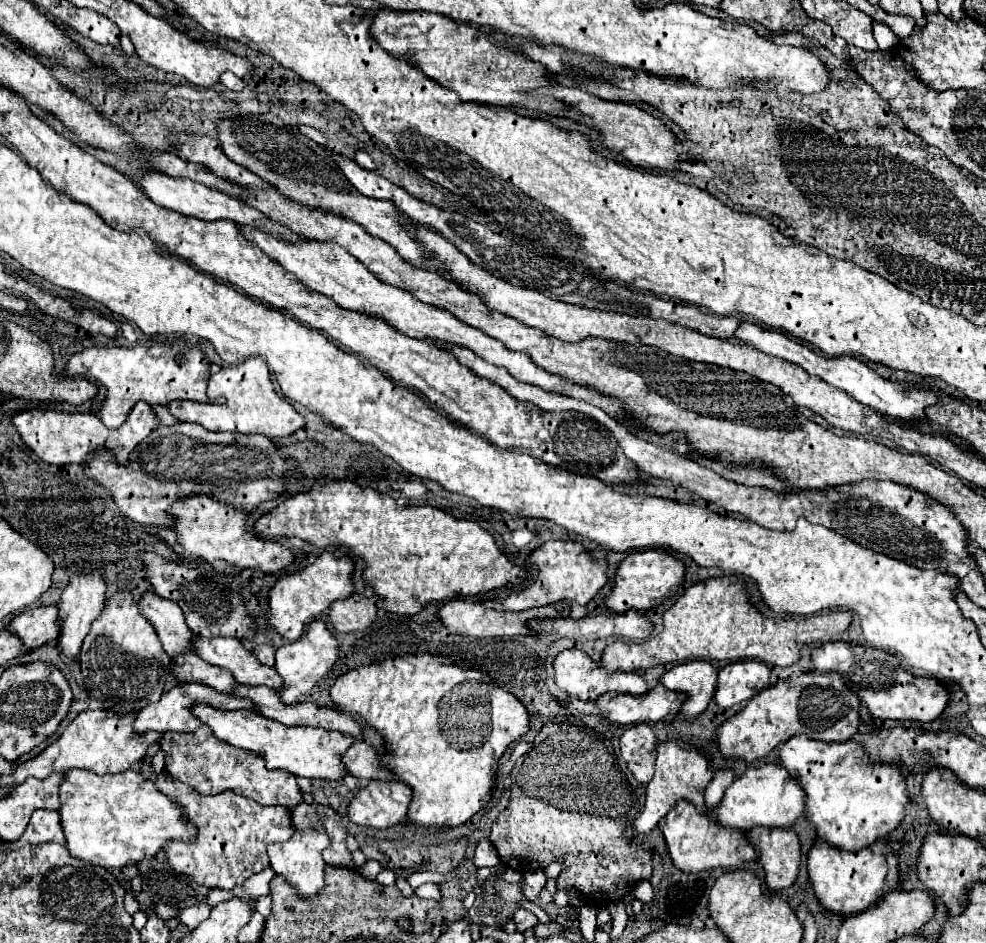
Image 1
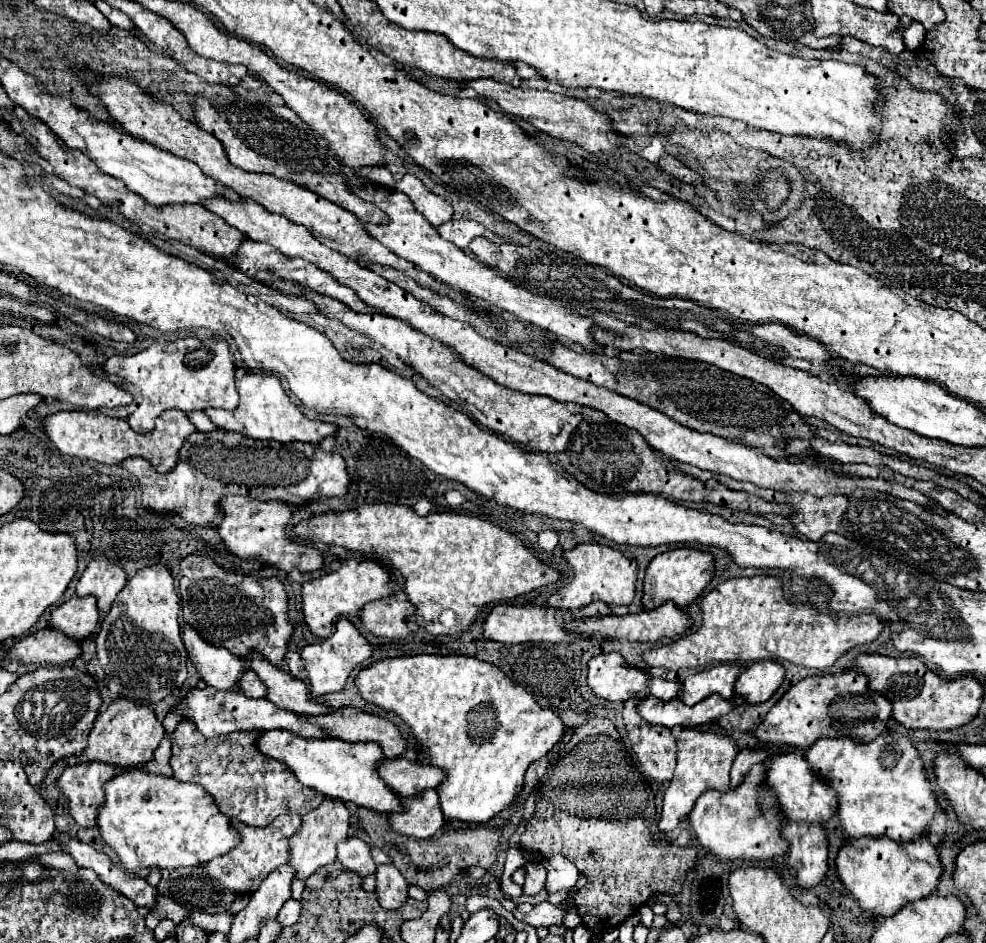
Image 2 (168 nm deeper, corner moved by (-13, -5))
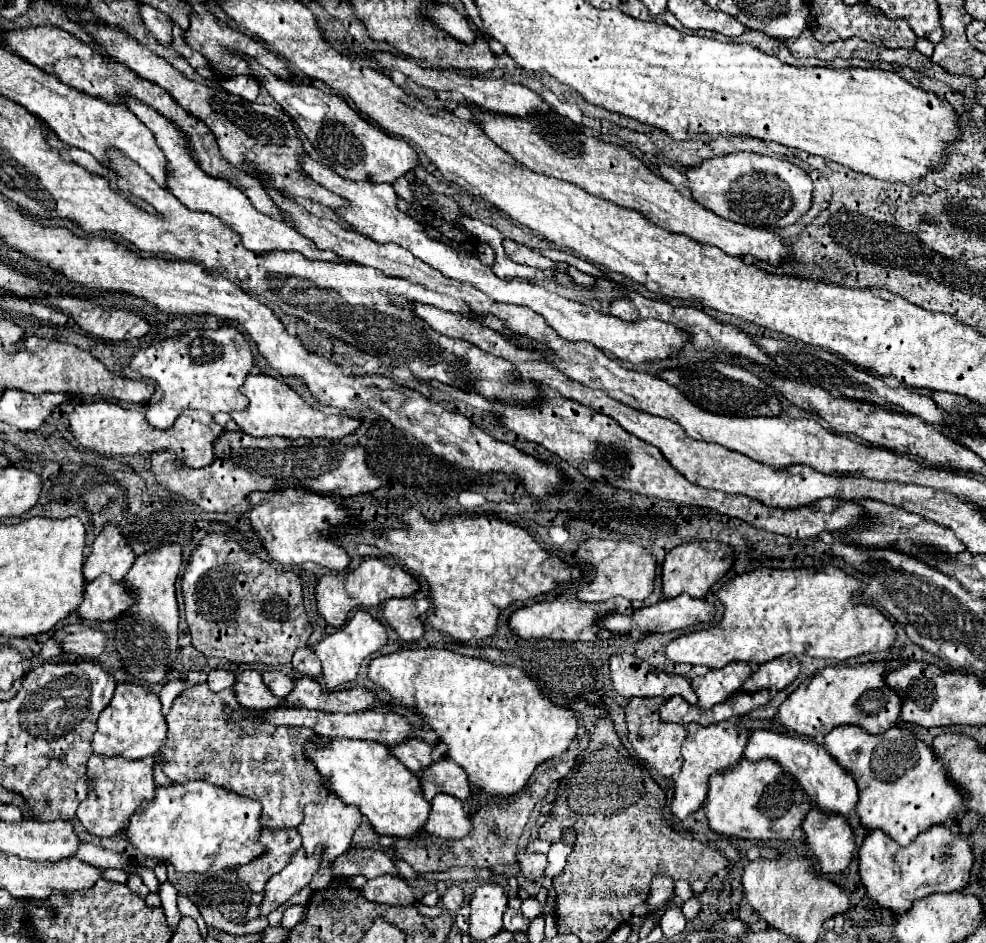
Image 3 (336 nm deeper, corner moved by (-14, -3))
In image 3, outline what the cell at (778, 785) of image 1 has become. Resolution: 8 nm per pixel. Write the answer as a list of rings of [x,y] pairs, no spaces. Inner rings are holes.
[[[754,730],[750,734],[746,752],[756,752],[758,758],[772,758],[772,760],[780,762],[782,768],[800,782],[804,792],[824,812],[848,816],[858,802],[858,786],[856,786],[856,780],[852,778],[852,774],[848,770],[844,770],[830,756],[830,752],[826,752],[826,748],[814,740],[800,738],[800,736],[786,736],[786,734],[778,734],[778,732],[770,732],[770,730]]]

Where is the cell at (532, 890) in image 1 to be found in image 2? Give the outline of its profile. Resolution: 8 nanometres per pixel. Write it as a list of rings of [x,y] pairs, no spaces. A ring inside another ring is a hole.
[[[529,862],[525,864],[527,870],[527,878],[523,884],[523,894],[539,894],[545,888],[545,880],[547,880],[547,870],[541,862]]]

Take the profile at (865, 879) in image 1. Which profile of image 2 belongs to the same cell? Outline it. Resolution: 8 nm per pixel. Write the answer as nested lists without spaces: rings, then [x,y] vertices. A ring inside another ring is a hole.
[[[857,838],[849,840],[835,858],[841,884],[853,894],[859,908],[875,918],[893,916],[907,902],[921,900],[935,892],[941,862],[937,848],[925,838],[899,844],[889,838]]]

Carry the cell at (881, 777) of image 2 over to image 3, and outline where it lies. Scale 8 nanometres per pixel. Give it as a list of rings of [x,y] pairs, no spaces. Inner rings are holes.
[[[850,724],[838,726],[824,738],[824,746],[840,766],[852,772],[860,790],[856,812],[868,832],[882,830],[898,844],[908,846],[930,826],[954,822],[968,812],[964,794],[948,780],[942,760],[926,742],[898,726],[878,736]]]

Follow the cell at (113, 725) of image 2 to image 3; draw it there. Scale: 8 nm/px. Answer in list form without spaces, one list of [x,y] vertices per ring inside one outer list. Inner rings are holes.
[[[122,682],[116,686],[114,698],[100,714],[96,724],[92,750],[104,756],[126,756],[126,758],[146,758],[158,754],[160,746],[166,742],[166,722],[160,712],[160,698],[132,682]]]

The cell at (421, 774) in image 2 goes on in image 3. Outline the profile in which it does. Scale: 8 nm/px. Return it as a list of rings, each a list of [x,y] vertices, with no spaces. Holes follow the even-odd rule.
[[[442,758],[434,762],[428,770],[420,774],[420,780],[426,800],[432,800],[436,794],[452,794],[466,802],[472,796],[464,768],[460,768],[452,758]]]

